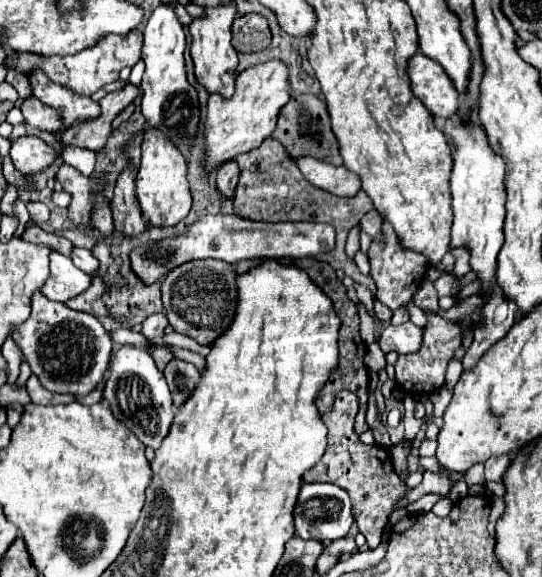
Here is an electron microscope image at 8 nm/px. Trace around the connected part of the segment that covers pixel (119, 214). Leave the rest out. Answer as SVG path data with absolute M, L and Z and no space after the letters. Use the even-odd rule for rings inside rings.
M129 164L123 168L115 184L115 196L111 200L115 230L119 230L121 234L129 238L135 234L141 234L147 228L141 218L141 208L139 208L137 194L135 194L137 172L139 168L135 164Z

